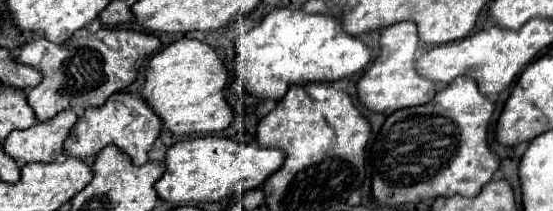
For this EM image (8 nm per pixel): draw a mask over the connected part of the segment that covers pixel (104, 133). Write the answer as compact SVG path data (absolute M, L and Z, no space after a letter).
M129 93L111 95L103 107L89 107L85 115L77 119L75 127L69 133L69 139L63 143L63 151L69 157L87 159L89 155L97 155L107 145L117 145L135 165L147 163L147 151L153 147L161 129L161 119L151 111L151 107L139 97Z

